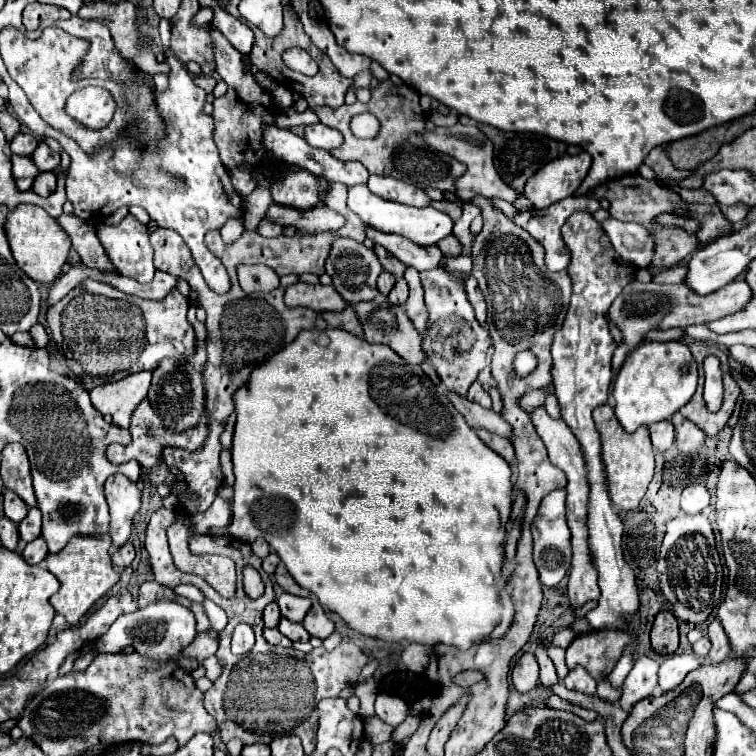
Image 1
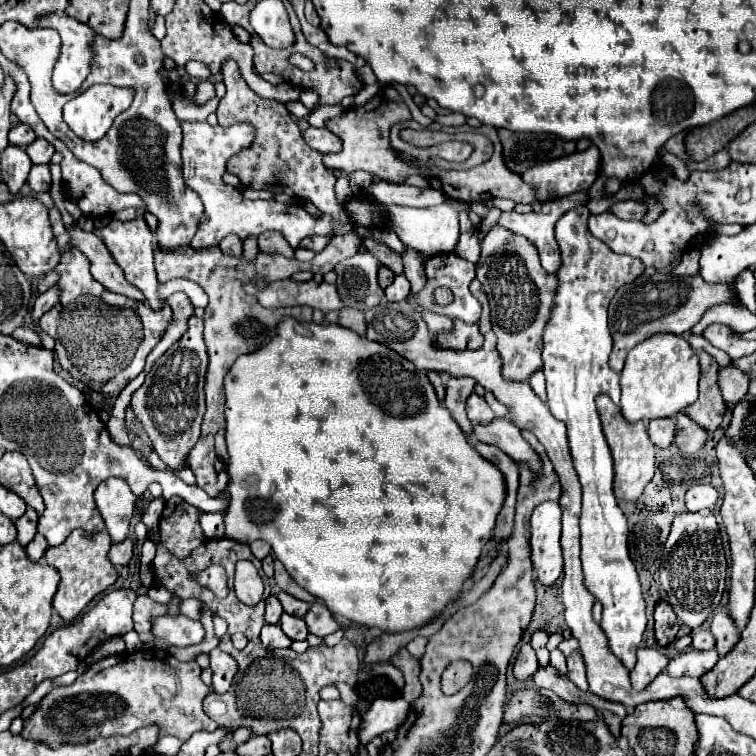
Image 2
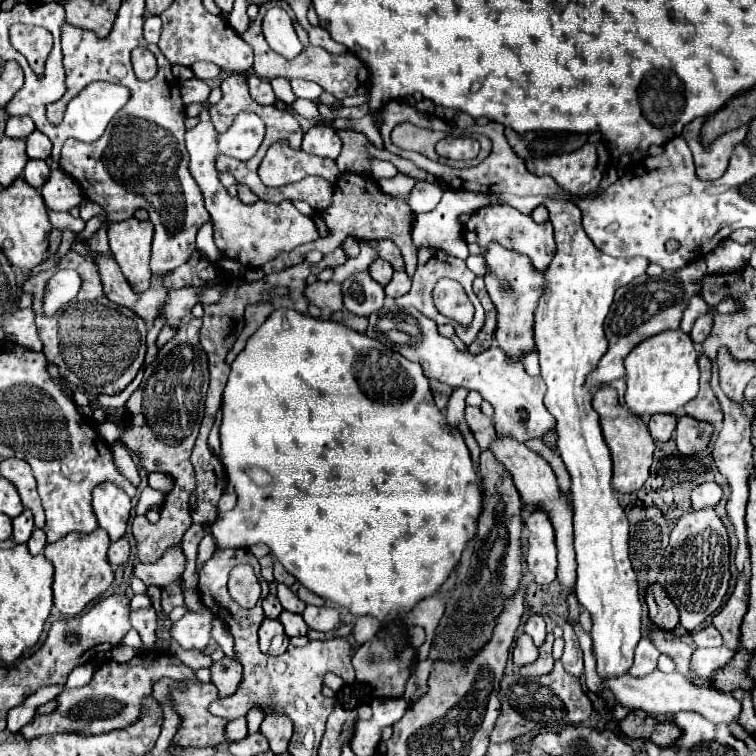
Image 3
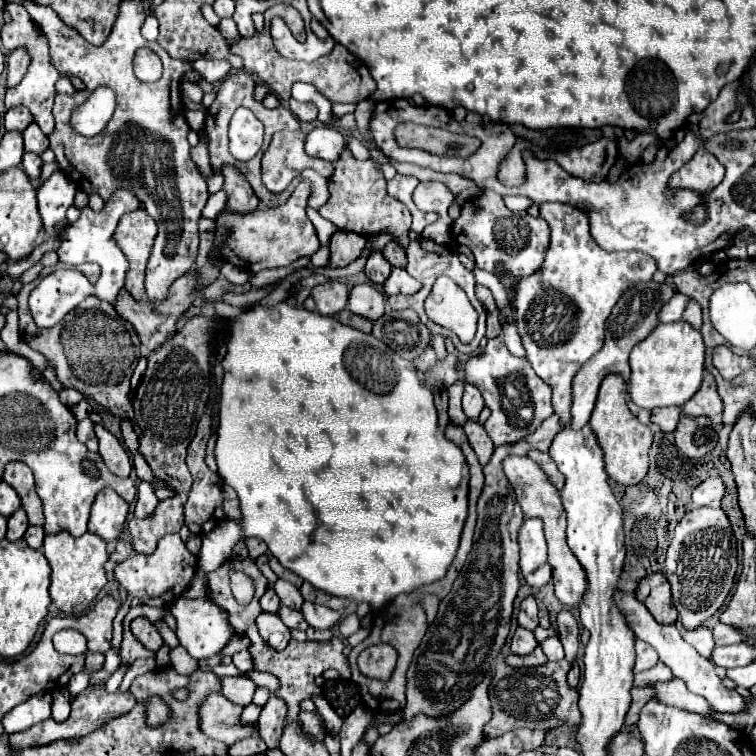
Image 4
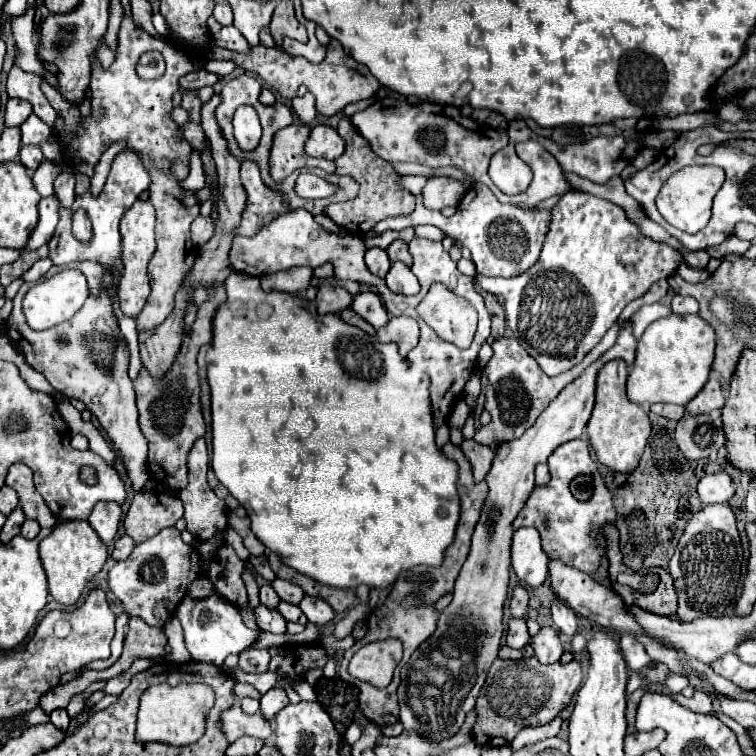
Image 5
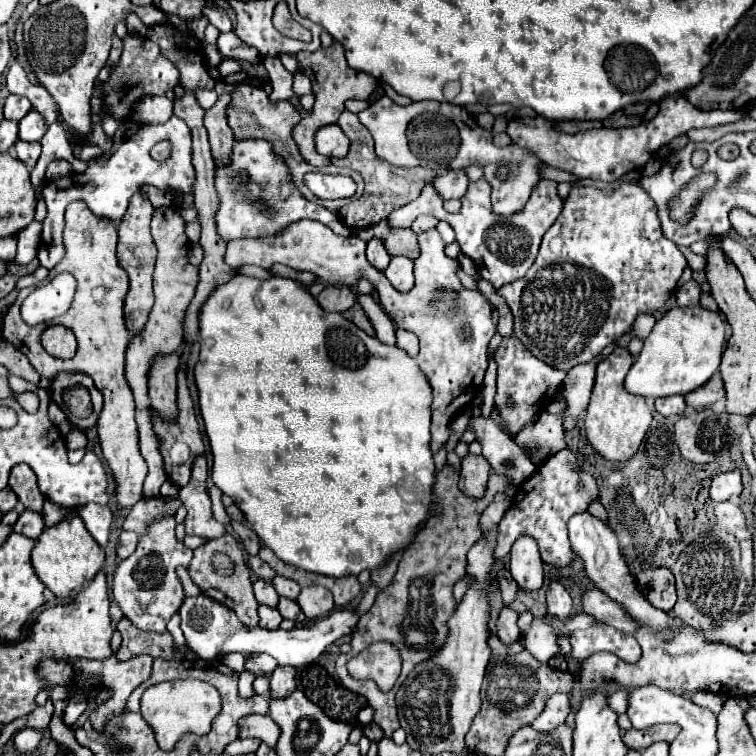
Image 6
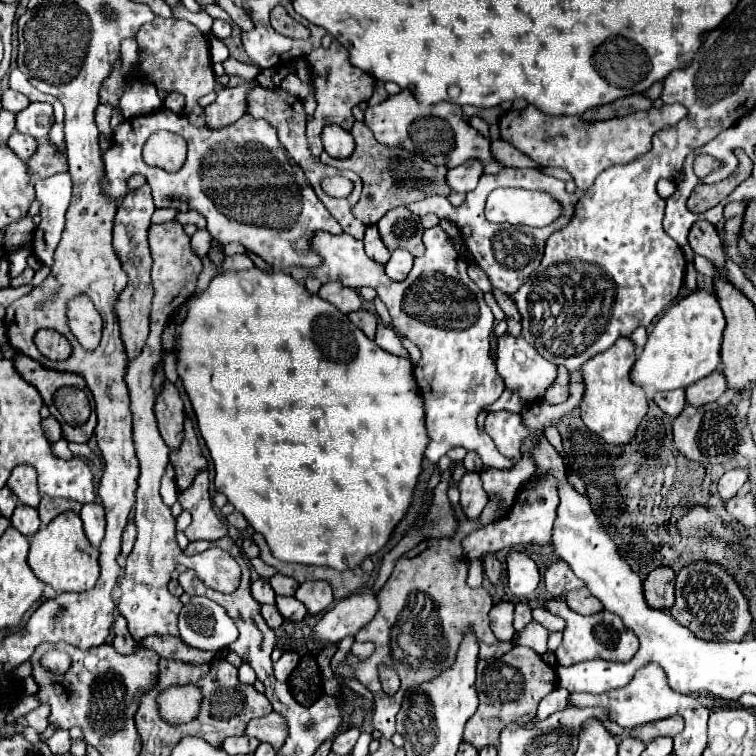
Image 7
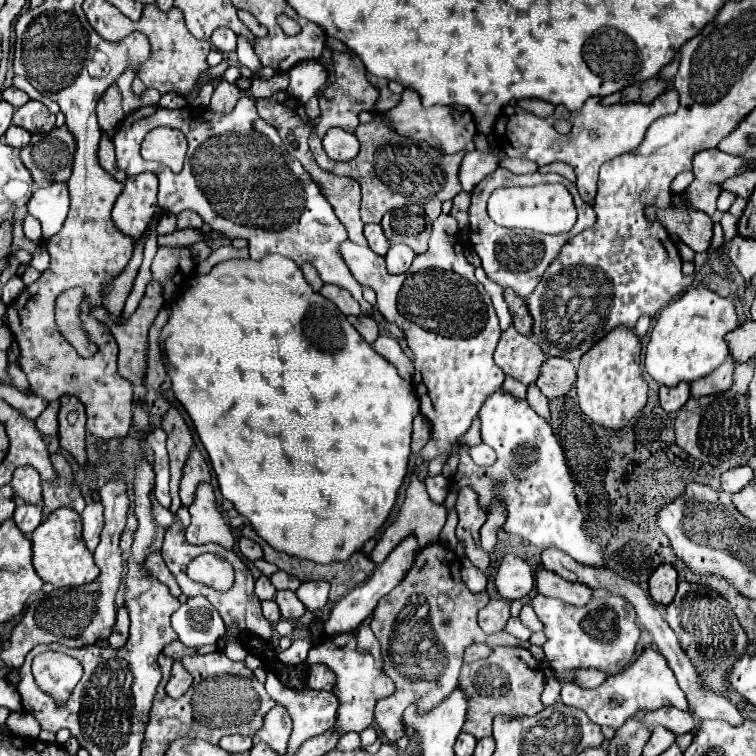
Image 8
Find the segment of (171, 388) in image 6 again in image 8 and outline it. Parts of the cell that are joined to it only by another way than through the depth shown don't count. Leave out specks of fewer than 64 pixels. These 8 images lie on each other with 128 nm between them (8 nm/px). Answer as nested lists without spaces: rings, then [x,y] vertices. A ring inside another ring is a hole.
[[[170,406],[168,412],[160,420],[160,428],[168,436],[168,454],[170,454],[170,496],[172,496],[172,506],[170,512],[176,514],[178,510],[178,484],[182,478],[182,468],[186,462],[186,456],[192,446],[192,434],[182,418],[182,414]]]

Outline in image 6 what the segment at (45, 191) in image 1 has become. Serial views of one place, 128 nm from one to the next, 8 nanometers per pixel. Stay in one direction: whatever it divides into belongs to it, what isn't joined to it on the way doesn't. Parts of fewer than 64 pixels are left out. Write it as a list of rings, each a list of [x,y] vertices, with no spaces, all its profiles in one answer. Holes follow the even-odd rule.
[[[18,140],[16,142],[16,146],[14,146],[14,150],[16,150],[16,156],[26,164],[26,166],[30,166],[30,168],[34,168],[36,166],[36,162],[38,162],[38,158],[40,158],[40,142],[22,142],[22,140]]]

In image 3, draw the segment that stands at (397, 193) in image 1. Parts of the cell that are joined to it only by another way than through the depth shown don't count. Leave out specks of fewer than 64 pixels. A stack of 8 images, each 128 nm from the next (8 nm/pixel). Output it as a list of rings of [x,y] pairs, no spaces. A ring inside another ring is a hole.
[[[416,182],[408,196],[408,206],[412,212],[428,212],[438,206],[444,188],[438,182]]]

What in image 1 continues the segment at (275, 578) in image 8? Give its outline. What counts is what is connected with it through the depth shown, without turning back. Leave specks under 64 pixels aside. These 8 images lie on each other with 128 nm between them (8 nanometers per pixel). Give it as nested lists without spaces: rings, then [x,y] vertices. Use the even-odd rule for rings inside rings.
[[[284,592],[278,600],[278,606],[280,606],[280,612],[284,618],[292,620],[292,622],[302,622],[302,618],[306,616],[306,612],[310,610],[312,606],[312,600],[310,598],[300,598],[300,596],[292,596],[288,592]]]

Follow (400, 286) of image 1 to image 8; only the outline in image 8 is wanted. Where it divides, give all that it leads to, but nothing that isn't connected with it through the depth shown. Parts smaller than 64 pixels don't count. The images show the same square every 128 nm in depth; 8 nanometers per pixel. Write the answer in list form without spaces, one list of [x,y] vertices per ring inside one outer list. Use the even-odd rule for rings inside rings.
[[[396,244],[390,246],[388,254],[386,254],[386,268],[390,274],[402,274],[410,268],[412,260],[414,260],[414,252],[410,248],[404,248],[404,244]]]

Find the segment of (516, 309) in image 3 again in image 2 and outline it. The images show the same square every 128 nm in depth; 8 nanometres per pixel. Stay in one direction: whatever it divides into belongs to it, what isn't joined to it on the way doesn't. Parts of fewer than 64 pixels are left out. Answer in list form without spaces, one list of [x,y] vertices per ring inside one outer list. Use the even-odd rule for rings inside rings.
[[[490,228],[480,246],[476,278],[482,282],[490,300],[492,330],[498,338],[498,352],[502,356],[502,376],[506,380],[526,382],[542,368],[542,334],[556,296],[556,274],[544,272],[536,246],[530,240],[506,228]]]

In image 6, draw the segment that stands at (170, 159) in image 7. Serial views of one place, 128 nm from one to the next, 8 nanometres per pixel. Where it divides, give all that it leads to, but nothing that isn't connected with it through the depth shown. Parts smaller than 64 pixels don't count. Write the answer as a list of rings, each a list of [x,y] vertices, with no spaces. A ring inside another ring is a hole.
[[[167,140],[160,141],[150,150],[150,156],[154,160],[166,160],[170,156],[170,143]]]

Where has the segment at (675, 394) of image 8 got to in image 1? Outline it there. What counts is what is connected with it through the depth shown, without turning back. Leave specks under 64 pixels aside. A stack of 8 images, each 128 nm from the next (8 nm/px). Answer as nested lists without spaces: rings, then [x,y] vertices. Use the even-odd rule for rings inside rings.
[[[670,420],[656,422],[650,426],[650,438],[658,452],[666,452],[674,442],[674,426]]]

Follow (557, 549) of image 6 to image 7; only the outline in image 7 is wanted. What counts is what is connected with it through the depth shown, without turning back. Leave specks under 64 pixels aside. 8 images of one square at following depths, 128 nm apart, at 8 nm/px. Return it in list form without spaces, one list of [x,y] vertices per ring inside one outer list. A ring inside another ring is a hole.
[[[532,478],[528,484],[524,484],[516,496],[516,502],[506,512],[506,516],[496,522],[488,524],[470,536],[464,538],[464,556],[484,558],[486,554],[494,554],[504,548],[512,548],[518,544],[538,544],[538,546],[550,546],[552,544],[552,526],[556,520],[556,508],[558,508],[558,480],[556,478]]]

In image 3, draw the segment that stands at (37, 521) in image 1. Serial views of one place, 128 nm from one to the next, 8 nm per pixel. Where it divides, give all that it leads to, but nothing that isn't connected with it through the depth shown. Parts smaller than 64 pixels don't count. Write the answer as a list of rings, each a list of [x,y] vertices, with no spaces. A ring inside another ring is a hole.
[[[24,510],[20,516],[16,516],[12,520],[14,524],[14,540],[18,544],[26,544],[32,536],[32,530],[34,530],[34,520],[32,520],[32,512],[30,510]]]

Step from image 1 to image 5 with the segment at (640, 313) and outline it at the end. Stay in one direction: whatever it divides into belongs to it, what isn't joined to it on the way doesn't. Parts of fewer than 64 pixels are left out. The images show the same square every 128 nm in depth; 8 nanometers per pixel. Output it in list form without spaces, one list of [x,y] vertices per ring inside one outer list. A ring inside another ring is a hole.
[[[626,320],[620,326],[616,344],[592,362],[578,378],[574,378],[538,416],[536,424],[524,432],[524,436],[500,444],[486,478],[490,492],[472,536],[470,554],[456,578],[452,592],[454,598],[440,612],[436,632],[420,644],[402,668],[398,698],[404,730],[416,730],[432,740],[444,740],[460,730],[466,712],[476,706],[478,692],[486,680],[490,664],[498,658],[500,640],[504,636],[504,602],[508,598],[510,544],[514,532],[512,520],[516,520],[532,488],[536,488],[534,466],[538,462],[546,462],[560,444],[582,436],[594,408],[598,370],[610,360],[624,360],[630,366],[634,362],[634,354],[636,338],[632,336],[630,320]]]

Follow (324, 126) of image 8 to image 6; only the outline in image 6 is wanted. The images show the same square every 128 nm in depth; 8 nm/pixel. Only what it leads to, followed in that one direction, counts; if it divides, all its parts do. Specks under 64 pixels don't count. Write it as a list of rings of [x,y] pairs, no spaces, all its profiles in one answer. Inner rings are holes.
[[[334,42],[332,46],[328,48],[320,47],[315,52],[301,51],[297,53],[298,59],[298,72],[305,74],[312,80],[312,90],[314,90],[314,96],[316,96],[316,104],[314,104],[312,111],[305,115],[301,121],[294,126],[292,135],[296,144],[298,144],[298,150],[300,154],[304,156],[304,160],[312,166],[326,166],[330,158],[322,156],[316,152],[314,148],[314,132],[316,132],[320,126],[326,126],[326,124],[336,124],[340,114],[344,112],[344,102],[348,98],[358,98],[358,100],[366,100],[374,88],[376,88],[376,80],[372,76],[368,76],[366,72],[360,72],[360,70],[354,70],[346,64],[346,58],[344,58],[344,48],[340,42]]]

